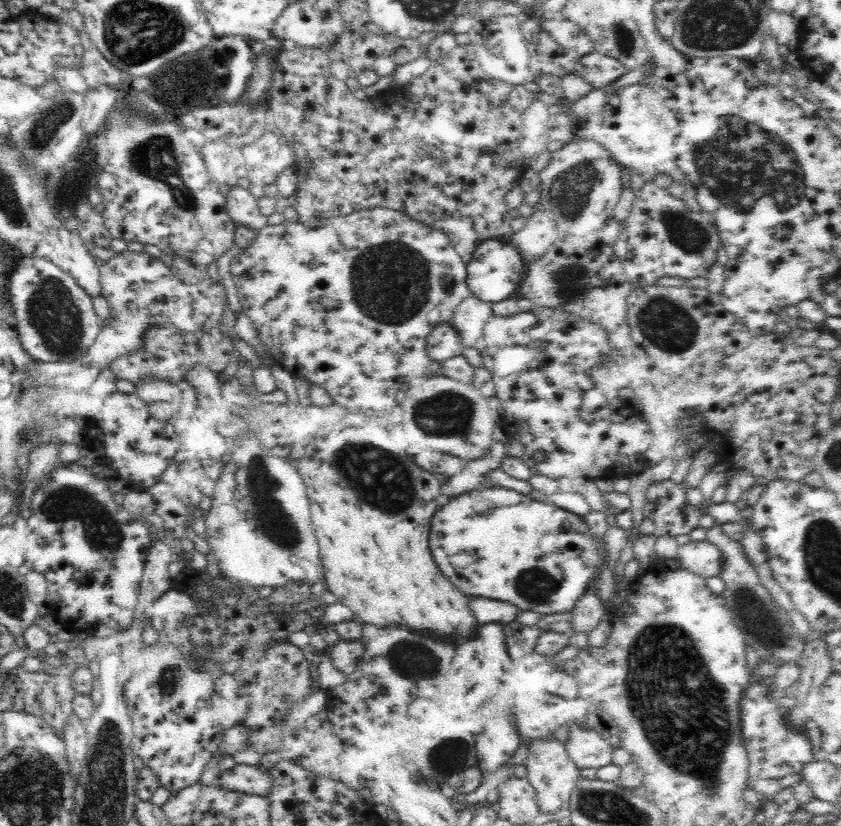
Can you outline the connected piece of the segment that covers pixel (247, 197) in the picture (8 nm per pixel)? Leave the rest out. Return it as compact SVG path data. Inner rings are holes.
M241 183L232 186L226 195L228 214L237 226L247 226L256 232L266 226L266 216L258 208L256 197Z

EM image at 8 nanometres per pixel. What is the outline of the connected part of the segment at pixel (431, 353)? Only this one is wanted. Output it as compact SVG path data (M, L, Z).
M442 322L426 338L427 355L434 360L436 367L453 356L462 354L460 335L449 322Z

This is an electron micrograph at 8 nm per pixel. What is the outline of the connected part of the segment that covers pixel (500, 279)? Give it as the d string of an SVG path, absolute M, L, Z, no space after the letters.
M485 240L467 262L466 283L474 297L496 305L517 297L518 288L526 277L527 266L511 241Z

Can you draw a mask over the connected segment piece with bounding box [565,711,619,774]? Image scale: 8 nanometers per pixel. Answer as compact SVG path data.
M584 711L582 723L567 721L570 738L568 738L565 748L577 773L593 774L601 767L617 761L619 755L613 736L602 736L589 725L585 725L585 720L586 711Z

